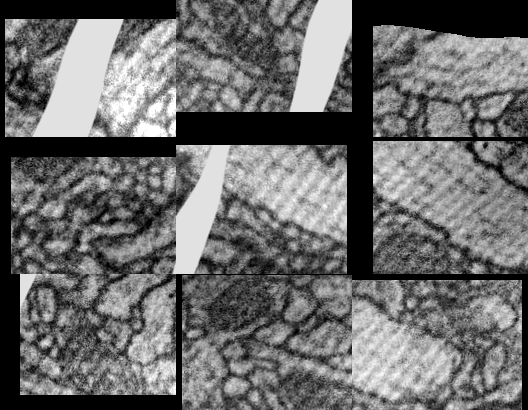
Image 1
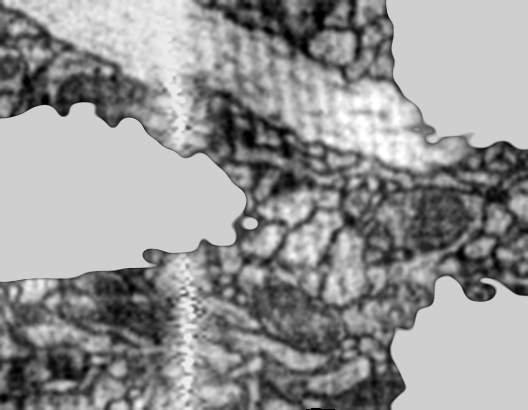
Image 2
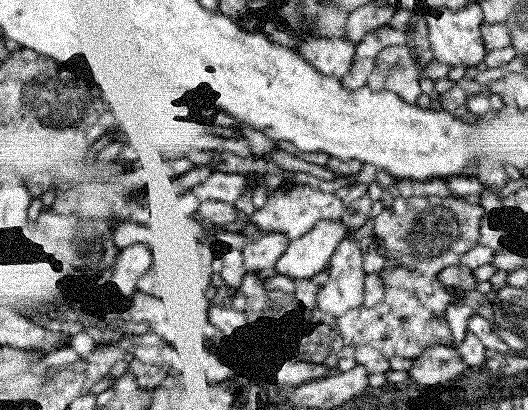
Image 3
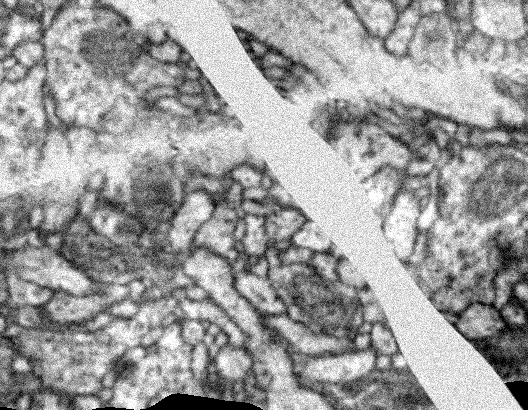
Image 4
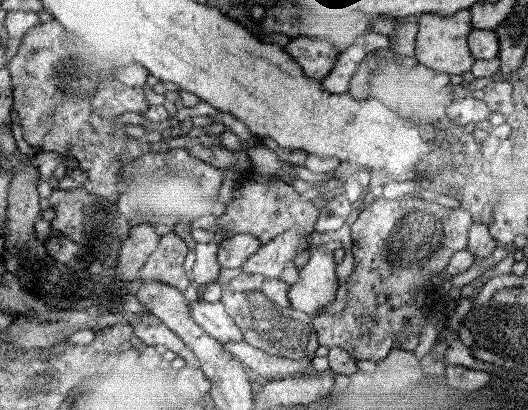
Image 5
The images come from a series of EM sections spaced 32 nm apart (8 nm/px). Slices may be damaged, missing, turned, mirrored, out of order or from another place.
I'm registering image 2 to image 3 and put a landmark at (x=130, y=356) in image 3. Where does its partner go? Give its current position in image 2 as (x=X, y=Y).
(x=167, y=360)

